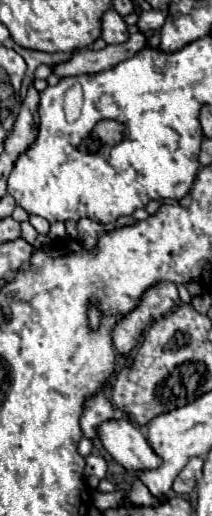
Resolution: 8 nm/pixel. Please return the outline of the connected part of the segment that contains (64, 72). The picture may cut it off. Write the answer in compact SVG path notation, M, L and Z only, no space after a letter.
M133 32L131 38L123 44L113 44L103 50L83 50L75 52L69 60L59 62L53 66L53 74L59 78L63 76L79 76L79 74L97 74L107 68L113 68L115 64L135 56L145 46L145 38L141 32Z

